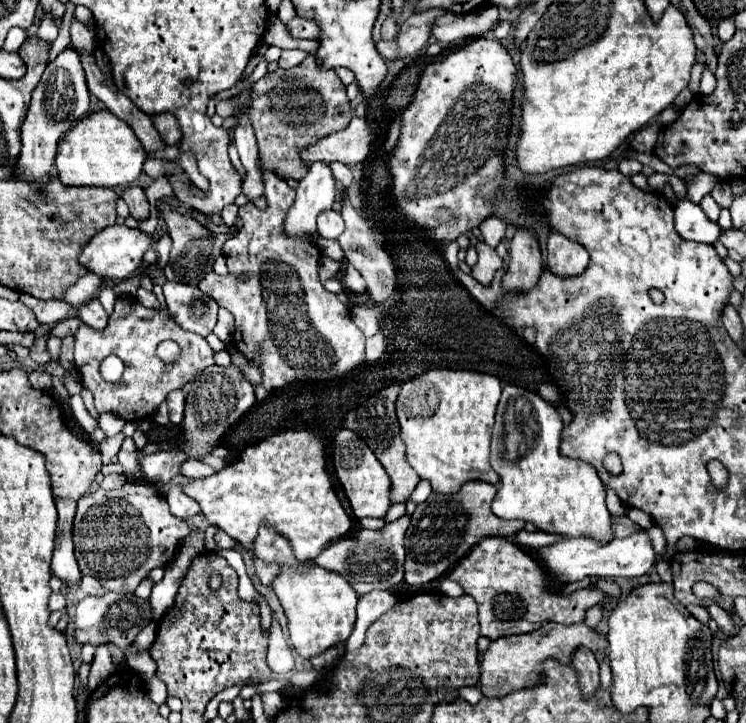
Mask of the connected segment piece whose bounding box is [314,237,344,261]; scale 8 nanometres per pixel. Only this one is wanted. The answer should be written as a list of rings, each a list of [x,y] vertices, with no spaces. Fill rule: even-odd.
[[[318,237],[314,243],[318,245],[318,249],[320,249],[322,255],[326,255],[326,257],[330,257],[330,259],[334,259],[334,261],[342,261],[342,259],[344,259],[342,249],[338,247],[338,241],[330,241],[330,239]]]

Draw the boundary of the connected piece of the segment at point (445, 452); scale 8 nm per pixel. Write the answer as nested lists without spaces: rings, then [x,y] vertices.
[[[434,369],[402,383],[396,401],[396,417],[400,425],[400,437],[406,445],[406,459],[418,473],[418,477],[426,479],[432,485],[434,493],[456,493],[466,481],[486,481],[490,485],[498,483],[498,475],[492,471],[488,455],[490,455],[494,413],[500,393],[502,383],[494,375],[476,371]]]

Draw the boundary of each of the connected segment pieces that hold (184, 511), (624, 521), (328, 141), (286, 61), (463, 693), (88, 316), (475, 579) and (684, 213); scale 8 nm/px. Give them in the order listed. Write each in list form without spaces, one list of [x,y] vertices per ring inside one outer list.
[[[178,485],[172,487],[172,491],[168,493],[166,501],[168,501],[168,505],[170,505],[170,513],[176,515],[176,517],[180,517],[180,519],[188,519],[188,517],[200,513],[198,503],[196,503],[194,499],[190,499],[188,495],[184,495]]]
[[[614,517],[614,537],[628,537],[630,533],[636,533],[640,527],[632,523],[628,517]]]
[[[352,117],[350,125],[344,131],[330,133],[318,143],[302,149],[300,159],[304,161],[304,165],[312,165],[314,161],[322,161],[330,165],[334,161],[340,161],[352,167],[368,157],[372,141],[374,141],[374,133],[368,121],[360,117]]]
[[[282,51],[278,67],[280,69],[292,69],[294,65],[300,65],[306,57],[308,57],[306,51]]]
[[[476,686],[460,688],[459,696],[461,699],[464,699],[472,705],[475,705],[483,698],[483,694],[481,693],[480,689]]]
[[[92,299],[92,301],[88,301],[86,305],[82,305],[82,307],[76,311],[76,317],[78,317],[84,325],[88,325],[88,327],[92,327],[92,329],[104,329],[106,323],[108,323],[108,313],[104,311],[104,307],[100,305],[98,299]]]
[[[486,537],[474,545],[468,557],[464,557],[452,571],[452,581],[460,583],[464,591],[478,603],[480,635],[488,637],[490,641],[504,635],[540,629],[540,625],[548,621],[582,623],[586,609],[610,599],[600,587],[586,587],[568,597],[550,591],[542,565],[504,537]]]
[[[680,199],[674,209],[674,227],[680,237],[686,241],[698,243],[716,243],[720,235],[720,225],[706,219],[700,205],[690,203],[688,199]]]

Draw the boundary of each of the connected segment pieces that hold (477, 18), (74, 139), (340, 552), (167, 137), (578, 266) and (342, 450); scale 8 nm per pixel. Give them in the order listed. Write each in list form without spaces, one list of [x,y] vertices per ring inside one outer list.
[[[490,5],[480,13],[444,13],[432,25],[432,35],[438,43],[452,43],[466,37],[480,37],[498,23],[498,7]]]
[[[108,109],[96,111],[86,115],[70,129],[62,141],[58,143],[56,153],[56,169],[58,179],[66,187],[84,187],[84,185],[98,185],[98,187],[128,187],[132,185],[138,175],[142,173],[142,163],[146,159],[146,151],[134,131],[118,119]]]
[[[404,515],[398,521],[384,525],[380,531],[360,529],[354,535],[334,541],[310,563],[316,563],[318,567],[346,577],[346,581],[352,585],[352,589],[356,589],[360,597],[374,589],[392,589],[404,579],[404,533],[408,525],[410,517]]]
[[[170,113],[156,115],[156,117],[154,117],[154,127],[156,127],[156,131],[160,133],[160,137],[162,137],[162,141],[164,141],[166,145],[176,145],[176,143],[180,141],[180,137],[182,137],[180,125],[178,125],[178,121],[174,119],[174,115],[170,115]]]
[[[560,233],[548,237],[548,271],[558,277],[582,275],[588,267],[588,251]]]
[[[348,429],[336,431],[334,441],[332,441],[332,463],[356,519],[384,517],[386,511],[390,509],[390,479],[384,467],[374,457],[374,453],[354,431],[348,431]]]

